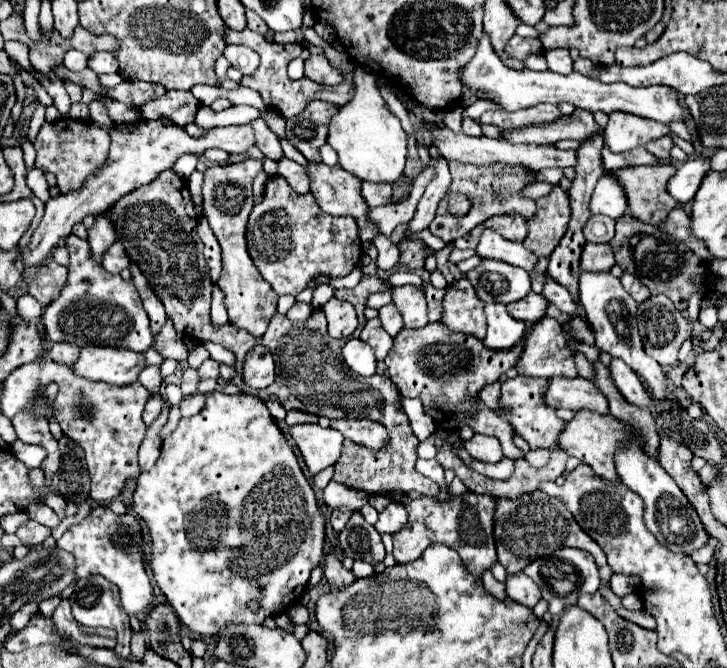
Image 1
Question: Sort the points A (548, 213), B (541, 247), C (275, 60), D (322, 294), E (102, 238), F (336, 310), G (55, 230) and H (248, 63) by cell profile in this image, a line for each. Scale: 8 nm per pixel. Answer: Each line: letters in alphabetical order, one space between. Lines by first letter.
A B
C
D
E
F
G
H

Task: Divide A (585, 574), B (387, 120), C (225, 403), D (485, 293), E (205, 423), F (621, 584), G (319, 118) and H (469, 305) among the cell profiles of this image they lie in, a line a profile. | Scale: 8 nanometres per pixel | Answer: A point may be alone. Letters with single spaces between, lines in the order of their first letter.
A
B
C E
D
F
G
H

